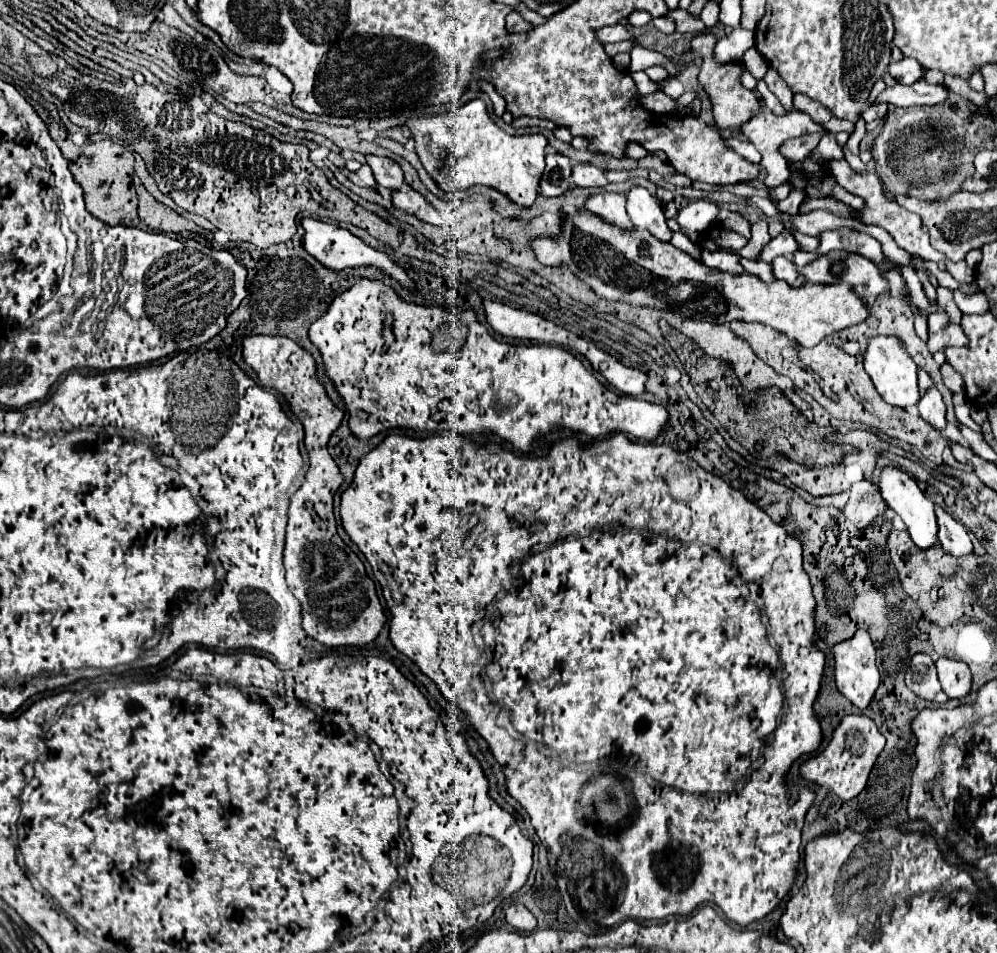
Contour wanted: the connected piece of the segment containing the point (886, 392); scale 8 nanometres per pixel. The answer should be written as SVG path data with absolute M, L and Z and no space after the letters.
M874 337L868 343L868 351L864 355L864 369L870 375L876 391L882 399L894 407L906 409L908 405L916 405L920 391L918 391L918 367L910 359L908 351L904 349L902 341L896 337Z

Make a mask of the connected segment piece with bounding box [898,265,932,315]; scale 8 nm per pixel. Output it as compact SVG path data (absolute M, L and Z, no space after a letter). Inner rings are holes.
M898 265L898 267L900 267L900 273L902 273L902 277L904 277L904 283L907 287L912 305L914 305L918 311L926 313L926 315L932 313L932 305L930 305L930 301L926 299L922 283L920 283L916 271L914 271L912 267L908 267L908 265Z

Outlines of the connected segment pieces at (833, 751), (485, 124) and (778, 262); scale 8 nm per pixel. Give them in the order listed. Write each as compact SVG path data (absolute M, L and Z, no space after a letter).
M856 713L846 715L842 719L842 723L836 727L830 745L816 757L810 757L806 763L802 763L800 775L806 781L814 781L820 787L836 793L840 799L848 801L866 787L870 771L872 771L880 751L884 749L884 743L886 743L886 737L878 731L876 723L870 717L856 715Z
M474 99L452 113L410 119L408 127L414 133L416 153L424 169L446 195L468 191L474 185L486 185L506 195L520 209L526 209L536 201L546 167L544 157L548 139L544 135L506 135L488 117L482 99Z
M776 257L772 261L772 273L774 273L774 279L782 279L782 281L788 281L790 285L794 287L802 287L804 285L804 277L798 273L796 265L786 259L786 257Z

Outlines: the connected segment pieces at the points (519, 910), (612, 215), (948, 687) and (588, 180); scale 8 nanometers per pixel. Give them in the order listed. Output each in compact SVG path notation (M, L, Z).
M514 903L506 909L506 921L518 931L534 931L536 929L536 917L520 903Z
M598 193L586 201L586 209L602 217L606 223L620 227L622 231L634 231L634 225L626 213L626 197L618 193Z
M942 657L936 661L936 669L942 689L950 699L964 699L970 693L972 673L966 663Z
M574 165L572 171L572 181L574 187L606 187L608 179L604 177L604 173L600 169L596 169L594 165Z

